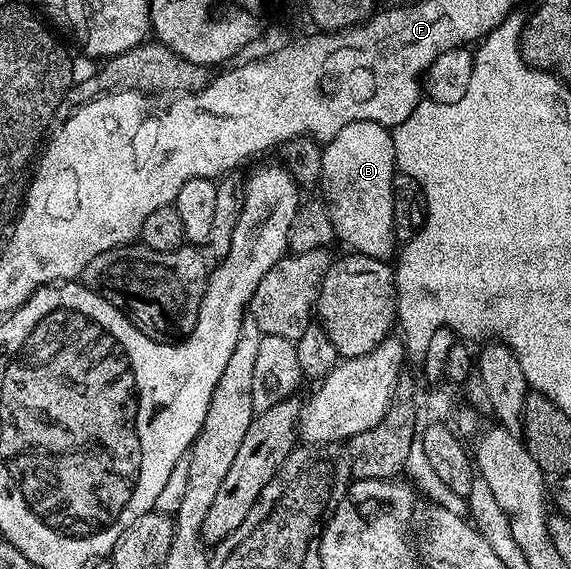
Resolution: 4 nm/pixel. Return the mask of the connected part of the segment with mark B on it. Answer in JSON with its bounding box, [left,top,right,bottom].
[320,121,397,259]

